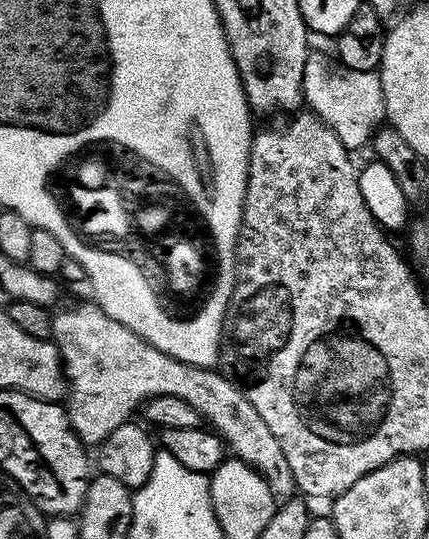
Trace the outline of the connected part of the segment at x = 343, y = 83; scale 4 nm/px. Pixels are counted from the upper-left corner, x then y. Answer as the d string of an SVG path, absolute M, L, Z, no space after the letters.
M310 54L305 66L305 103L343 141L350 153L372 140L375 128L385 119L383 85L377 71L347 71L332 67L323 56Z

